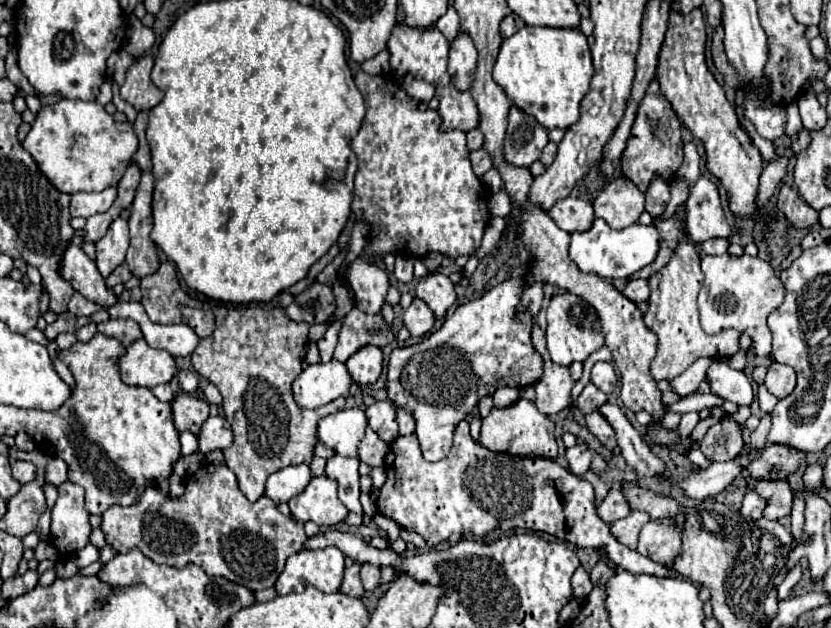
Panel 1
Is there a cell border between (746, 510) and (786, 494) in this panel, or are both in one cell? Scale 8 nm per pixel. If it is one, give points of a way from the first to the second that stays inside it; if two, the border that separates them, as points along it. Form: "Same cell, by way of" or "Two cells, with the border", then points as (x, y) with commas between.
Two cells, with the border (749, 491), (752, 491), (752, 493), (756, 493), (756, 495), (760, 497), (762, 501), (764, 501), (762, 517)

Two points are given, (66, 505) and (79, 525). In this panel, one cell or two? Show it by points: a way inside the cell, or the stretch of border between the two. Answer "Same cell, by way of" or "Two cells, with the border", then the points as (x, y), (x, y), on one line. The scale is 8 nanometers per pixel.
Same cell, by way of (68, 517)

